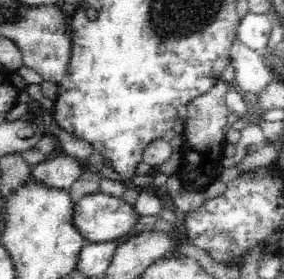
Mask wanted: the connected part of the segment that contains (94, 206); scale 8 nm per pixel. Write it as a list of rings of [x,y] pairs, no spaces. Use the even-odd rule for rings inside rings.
[[[100,191],[82,196],[72,207],[74,227],[90,243],[126,236],[138,218],[135,206]]]

